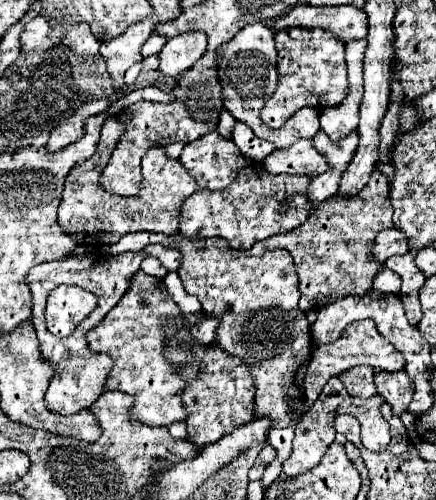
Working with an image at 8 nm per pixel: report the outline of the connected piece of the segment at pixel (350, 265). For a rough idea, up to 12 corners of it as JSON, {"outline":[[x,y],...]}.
{"outline":[[389,179],[325,199],[303,225],[247,253],[287,249],[299,309],[365,295],[393,227]]}

